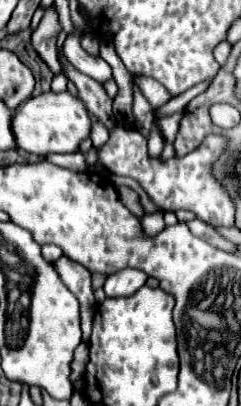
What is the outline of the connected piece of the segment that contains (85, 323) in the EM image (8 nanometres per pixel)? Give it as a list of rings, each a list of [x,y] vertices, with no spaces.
[[[61,256],[55,262],[55,268],[61,274],[61,280],[65,282],[65,286],[77,296],[80,303],[80,323],[81,328],[83,328],[83,342],[87,344],[89,336],[91,336],[91,322],[93,322],[96,307],[91,284],[91,272],[85,266],[81,266],[79,262],[75,262],[75,260],[67,258],[67,256]]]

